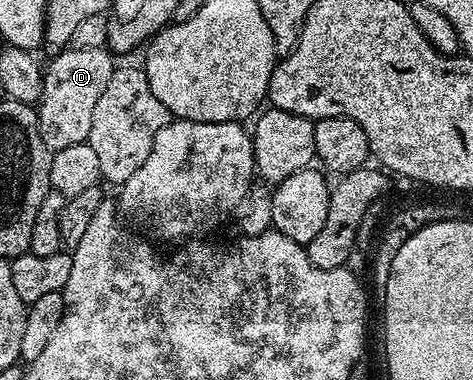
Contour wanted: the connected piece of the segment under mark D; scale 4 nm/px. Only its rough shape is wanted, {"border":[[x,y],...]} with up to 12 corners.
{"border":[[59,50],[36,104],[51,152],[89,139],[116,58]]}

